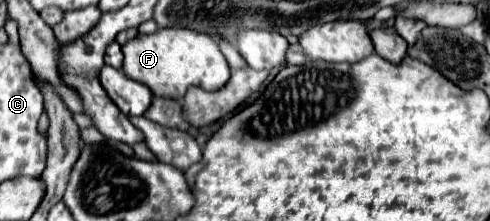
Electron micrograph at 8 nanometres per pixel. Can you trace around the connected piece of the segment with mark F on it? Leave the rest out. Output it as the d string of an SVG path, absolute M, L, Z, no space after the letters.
M166 27L152 35L138 35L122 47L124 53L124 73L148 85L154 95L182 99L186 89L196 85L206 91L218 91L230 79L230 67L222 55L214 37L198 33L194 29Z

